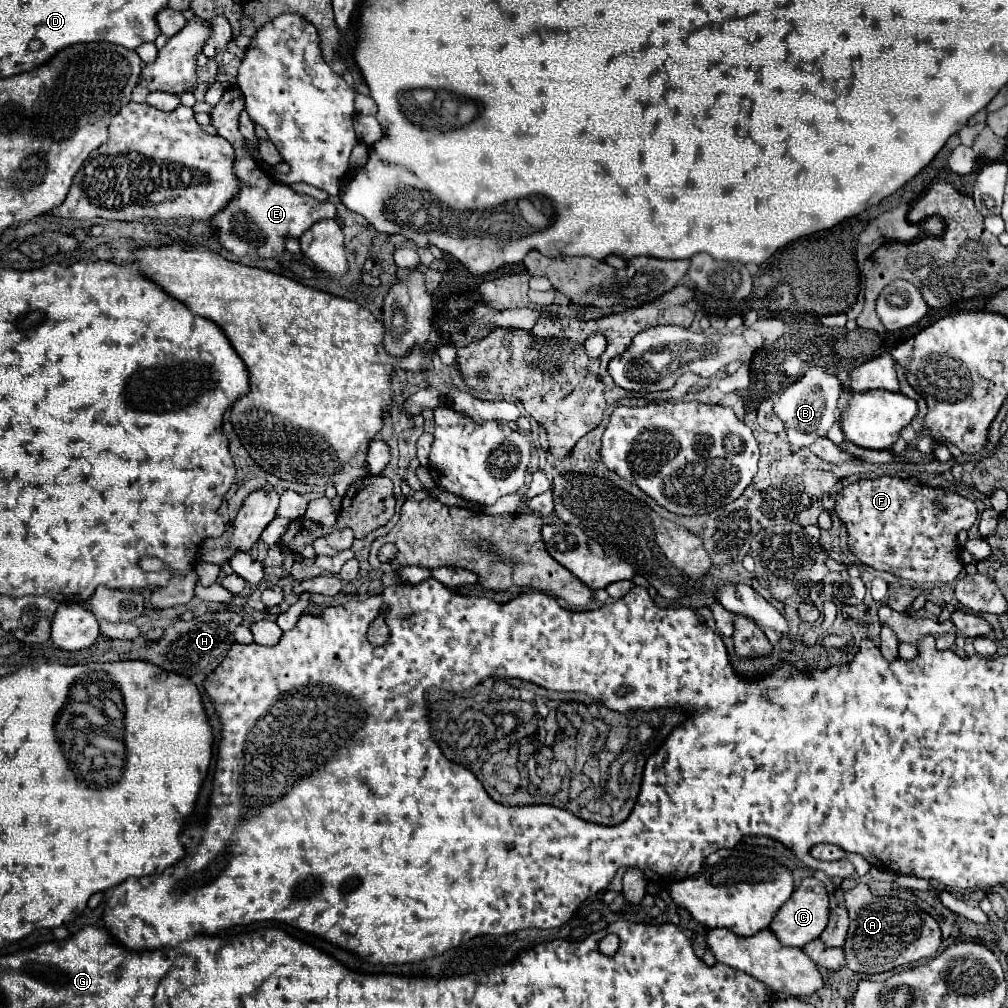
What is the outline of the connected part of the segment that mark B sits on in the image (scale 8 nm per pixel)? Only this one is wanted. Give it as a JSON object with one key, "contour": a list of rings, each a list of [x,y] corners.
{"contour":[[[811,367],[797,383],[789,385],[781,393],[771,395],[767,400],[773,403],[774,414],[785,423],[785,433],[789,443],[795,449],[807,449],[819,437],[825,437],[831,425],[835,423],[839,395],[841,395],[839,379],[821,367]]]}

